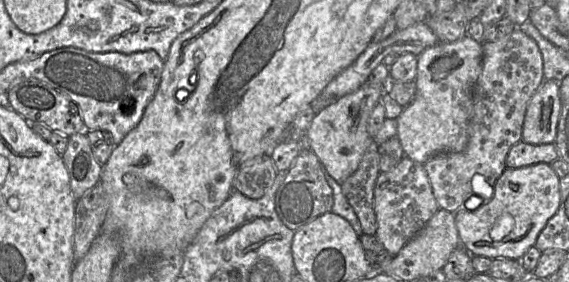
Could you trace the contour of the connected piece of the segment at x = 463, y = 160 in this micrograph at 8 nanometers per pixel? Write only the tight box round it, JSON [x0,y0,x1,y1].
[425,27,544,213]

